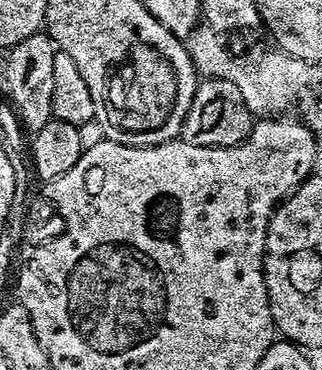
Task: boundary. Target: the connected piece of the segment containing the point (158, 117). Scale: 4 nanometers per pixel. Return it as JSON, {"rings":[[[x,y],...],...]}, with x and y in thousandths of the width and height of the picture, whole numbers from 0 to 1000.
{"rings":[[[404,97],[391,103],[391,114],[404,119],[391,124],[385,151],[373,157],[385,162],[385,211],[360,222],[348,211],[366,205],[366,162],[342,168],[329,184],[342,265],[348,265],[348,281],[335,281],[335,303],[342,303],[342,335],[354,335],[354,357],[366,357],[366,335],[373,335],[376,365],[438,362],[460,354],[460,346],[497,341],[516,324],[540,276],[547,222],[528,178],[509,168],[503,135],[484,119],[447,114],[435,103],[404,103]]]}

